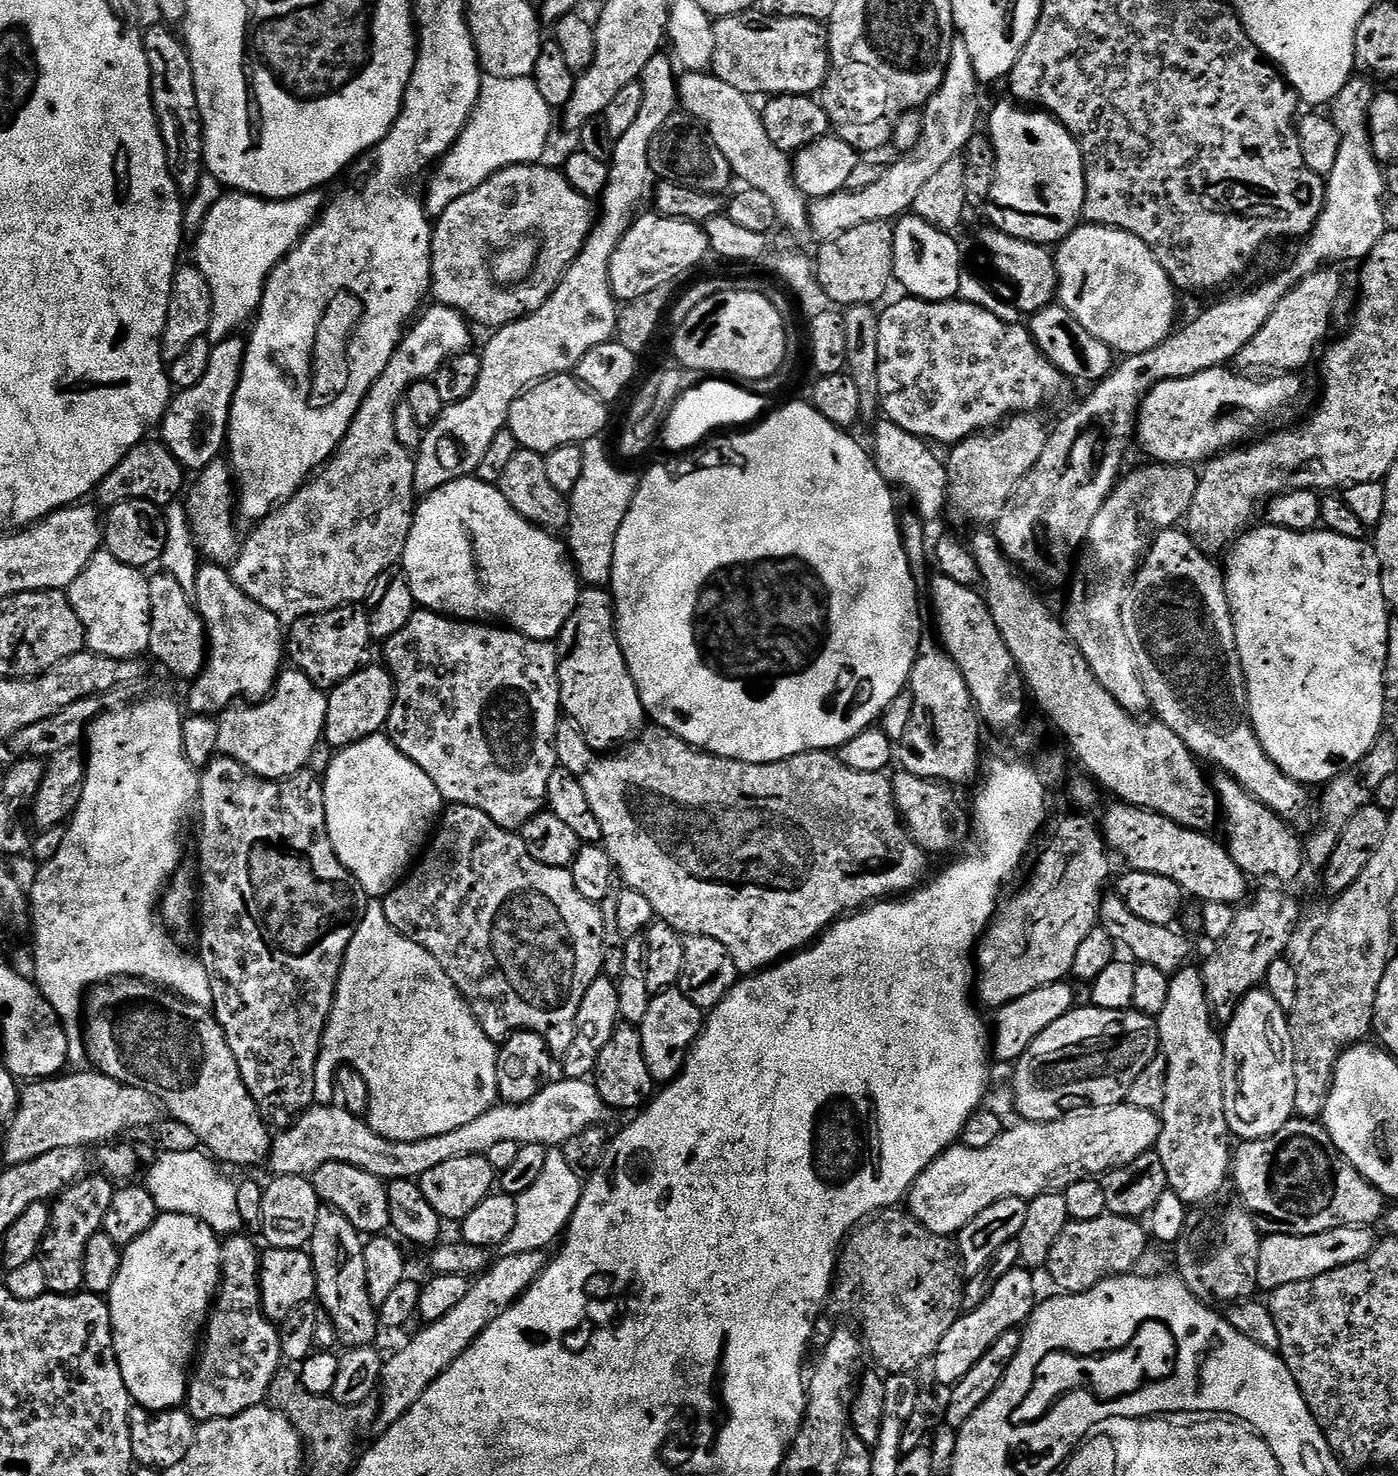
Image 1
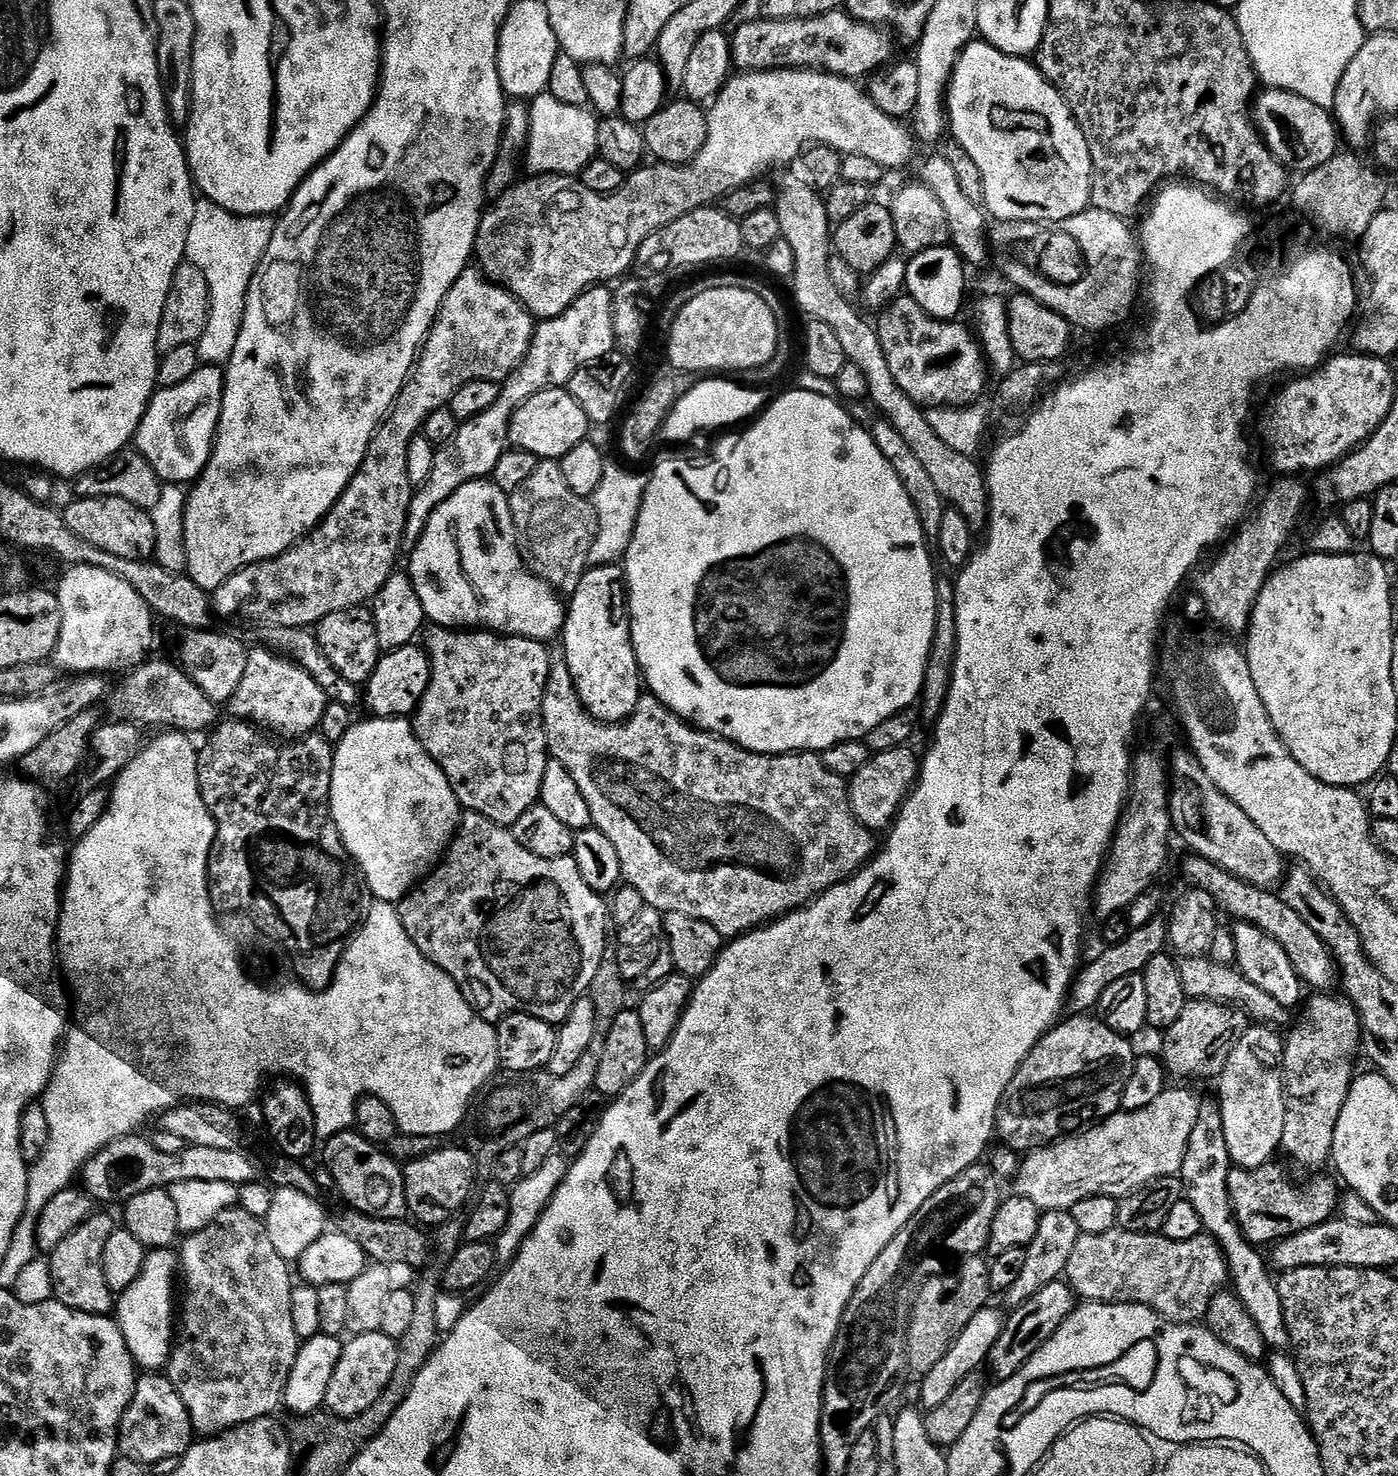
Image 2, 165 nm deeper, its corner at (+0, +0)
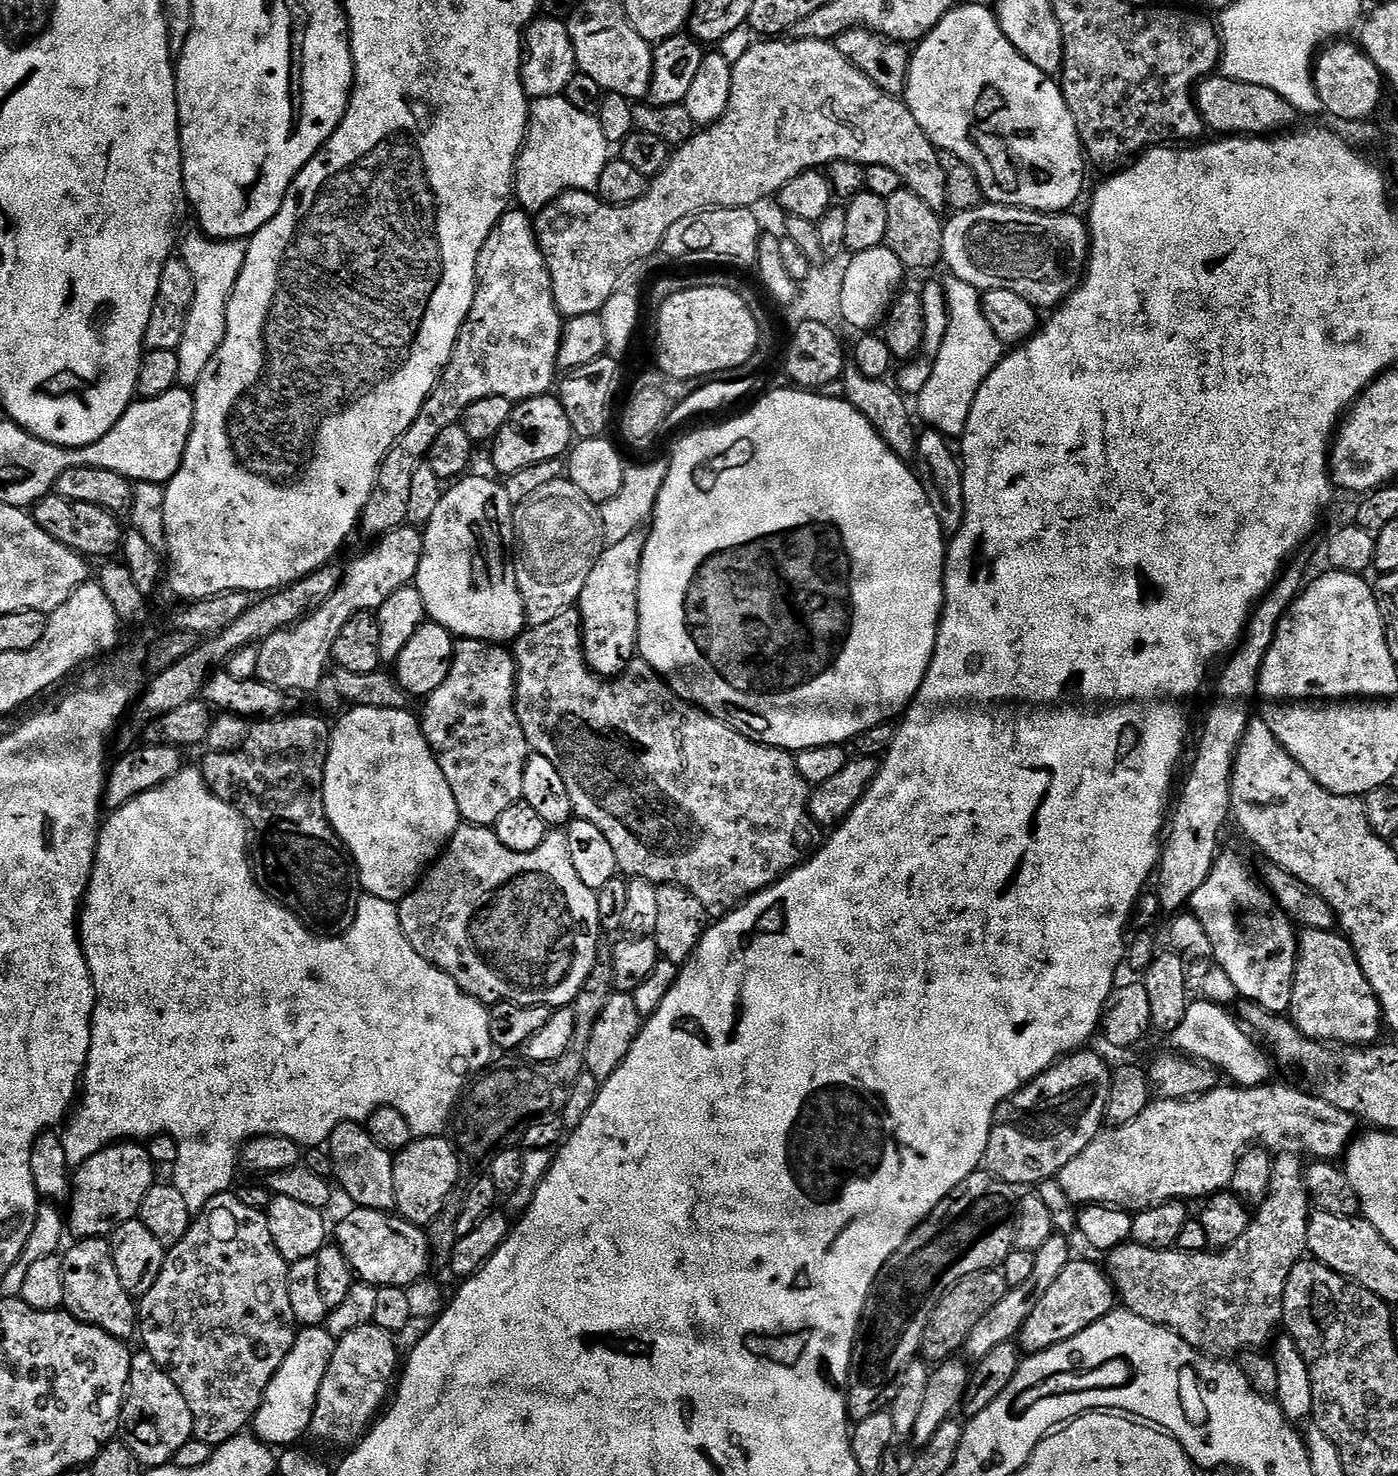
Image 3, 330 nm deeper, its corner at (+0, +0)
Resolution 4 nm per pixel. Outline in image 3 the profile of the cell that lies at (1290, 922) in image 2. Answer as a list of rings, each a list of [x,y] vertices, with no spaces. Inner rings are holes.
[[[1300,928],[1296,937],[1296,945],[1300,955],[1296,958],[1296,973],[1292,987],[1292,1007],[1290,1019],[1312,1040],[1326,1040],[1329,1044],[1355,1044],[1371,1046],[1381,1039],[1382,1013],[1380,1003],[1366,982],[1366,974],[1362,974],[1362,966],[1358,962],[1356,952],[1347,936],[1333,930],[1310,930]]]

